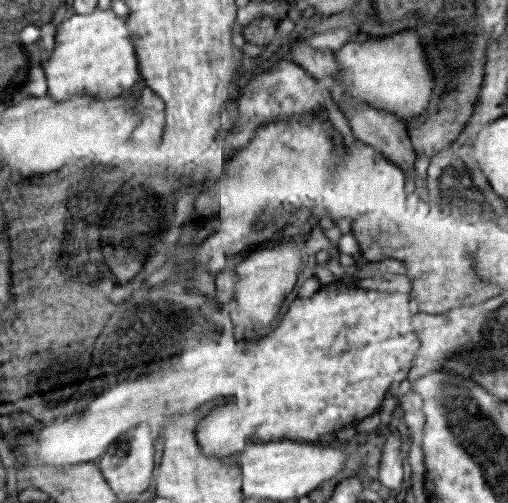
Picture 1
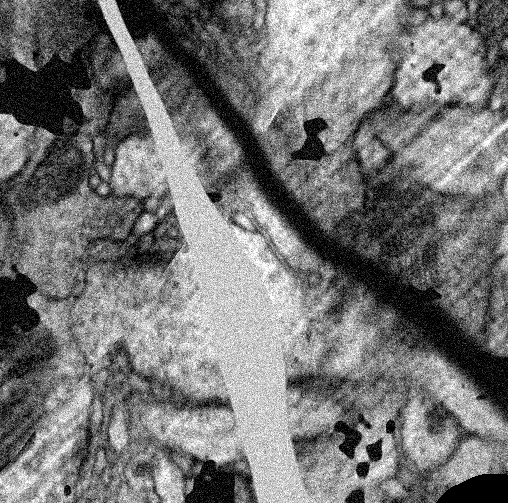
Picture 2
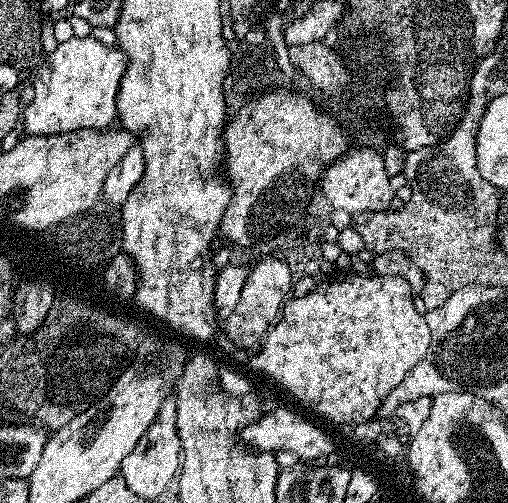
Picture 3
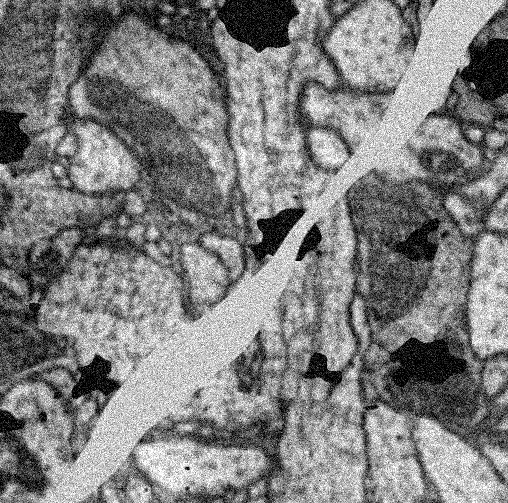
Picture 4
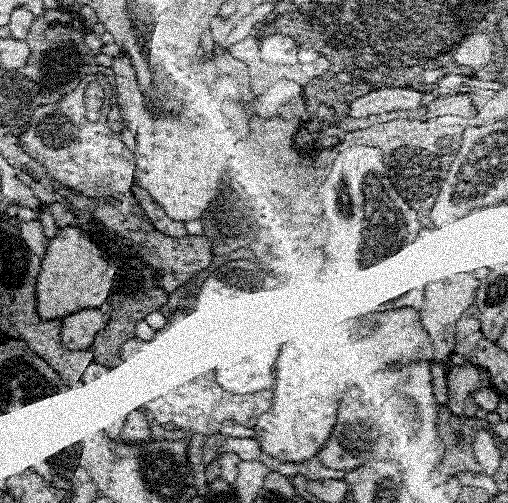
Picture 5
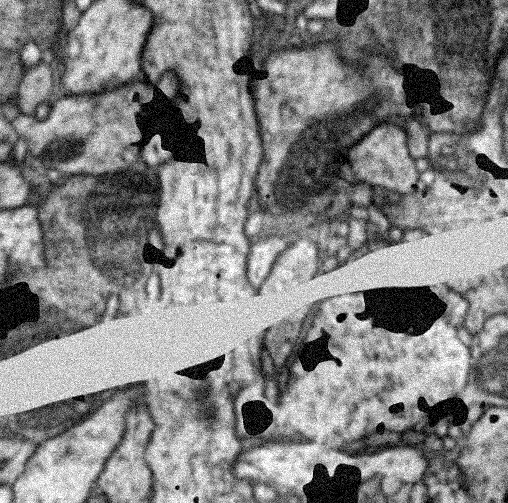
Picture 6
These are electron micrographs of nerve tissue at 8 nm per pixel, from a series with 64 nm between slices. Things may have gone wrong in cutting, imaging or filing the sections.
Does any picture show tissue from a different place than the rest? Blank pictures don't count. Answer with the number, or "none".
5

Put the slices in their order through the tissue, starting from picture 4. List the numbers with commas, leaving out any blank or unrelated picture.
4, 6, 3, 2, 1

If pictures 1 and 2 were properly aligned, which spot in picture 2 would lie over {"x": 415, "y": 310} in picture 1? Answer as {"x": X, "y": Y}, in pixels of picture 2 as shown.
{"x": 79, "y": 292}

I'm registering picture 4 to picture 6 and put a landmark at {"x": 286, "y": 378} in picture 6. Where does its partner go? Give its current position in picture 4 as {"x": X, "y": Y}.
{"x": 243, "y": 365}

